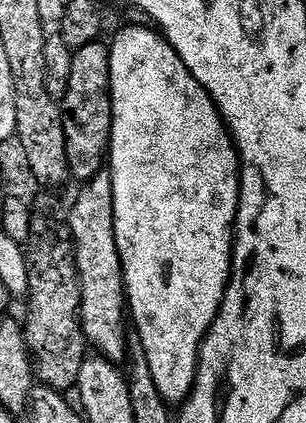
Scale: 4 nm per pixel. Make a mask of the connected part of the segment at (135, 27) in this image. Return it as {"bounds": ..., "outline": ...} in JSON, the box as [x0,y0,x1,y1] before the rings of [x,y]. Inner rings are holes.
{"bounds":[108,24,240,406],"outline":[[[130,24],[127,28],[122,28],[114,36],[114,41],[109,41],[110,49],[110,147],[108,149],[108,171],[112,178],[112,206],[114,207],[114,237],[116,238],[116,250],[118,257],[122,263],[122,283],[124,285],[124,304],[128,309],[128,316],[134,319],[134,328],[136,331],[136,339],[142,343],[142,349],[146,355],[148,362],[148,370],[152,370],[152,382],[156,382],[156,390],[160,390],[162,399],[167,405],[178,406],[190,394],[190,389],[194,387],[194,371],[198,369],[198,347],[202,345],[202,338],[206,335],[206,331],[210,329],[210,323],[213,322],[215,314],[218,312],[218,307],[222,301],[222,295],[226,289],[226,281],[230,279],[230,254],[234,243],[234,218],[238,209],[238,173],[240,165],[238,162],[238,151],[234,146],[234,141],[230,138],[230,133],[227,132],[225,124],[222,122],[221,114],[216,110],[216,106],[212,102],[212,98],[204,90],[204,86],[200,82],[196,82],[196,78],[192,78],[192,74],[188,70],[188,66],[184,66],[182,59],[176,54],[176,50],[172,50],[172,46],[167,40],[162,37],[161,31],[155,30],[153,27],[145,28],[142,24]]]}

